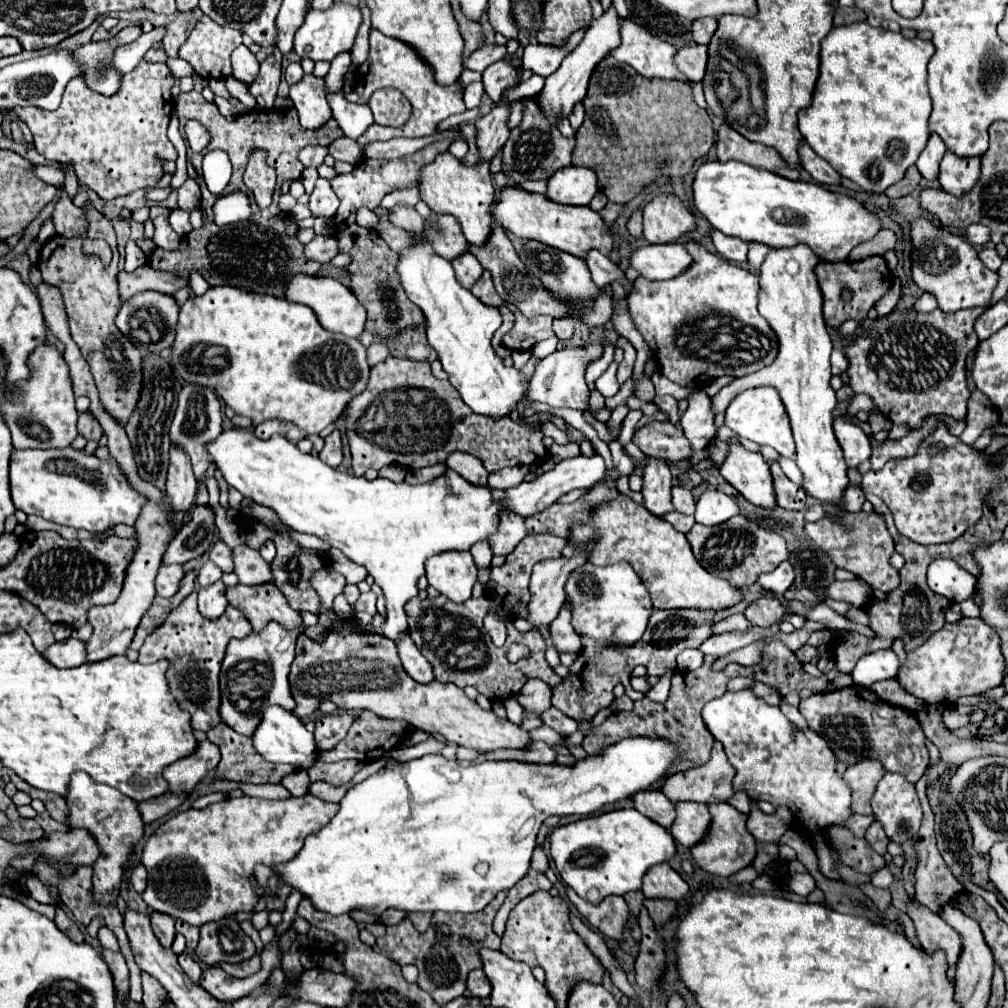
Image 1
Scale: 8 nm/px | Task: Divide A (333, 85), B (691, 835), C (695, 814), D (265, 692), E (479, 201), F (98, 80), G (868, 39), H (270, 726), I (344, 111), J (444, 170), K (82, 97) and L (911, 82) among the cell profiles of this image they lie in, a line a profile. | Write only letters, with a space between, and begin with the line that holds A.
A
B C
D
E J
F
G L
H
I
K

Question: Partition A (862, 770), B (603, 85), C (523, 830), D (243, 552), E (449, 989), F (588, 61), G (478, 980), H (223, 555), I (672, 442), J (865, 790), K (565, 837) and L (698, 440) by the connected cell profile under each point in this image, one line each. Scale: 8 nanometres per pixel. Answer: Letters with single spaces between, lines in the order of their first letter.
A J
B
C
D
E
F
G
H
I
K
L

